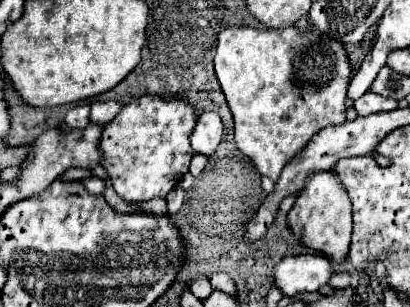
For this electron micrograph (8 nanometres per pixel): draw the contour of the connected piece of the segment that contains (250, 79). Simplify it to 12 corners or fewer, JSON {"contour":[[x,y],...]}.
{"contour":[[226,28],[214,68],[262,176],[346,122],[342,44]]}

